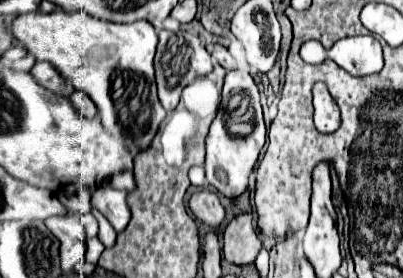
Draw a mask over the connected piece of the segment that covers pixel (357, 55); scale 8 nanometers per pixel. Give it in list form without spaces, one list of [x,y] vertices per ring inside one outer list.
[[[373,36],[341,38],[327,56],[349,74],[373,74],[383,68],[381,44]]]

